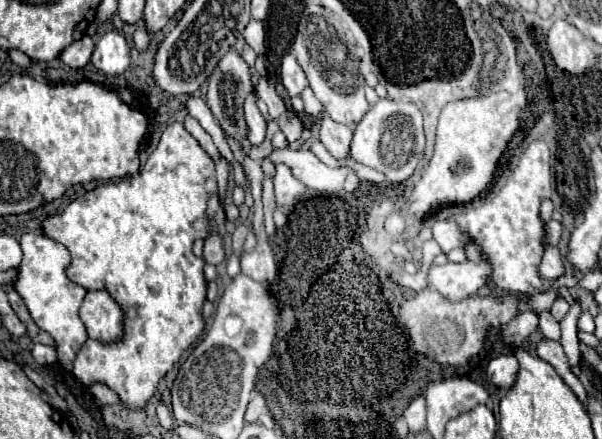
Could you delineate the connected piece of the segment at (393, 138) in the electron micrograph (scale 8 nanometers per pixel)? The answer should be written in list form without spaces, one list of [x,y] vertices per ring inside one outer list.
[[[381,99],[355,125],[349,159],[383,173],[393,183],[401,183],[415,173],[417,163],[423,157],[423,149],[425,149],[425,135],[419,107],[413,103]]]

